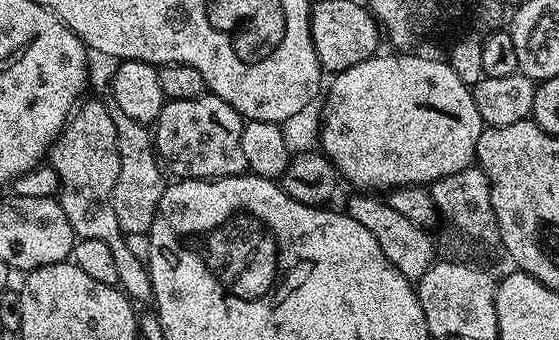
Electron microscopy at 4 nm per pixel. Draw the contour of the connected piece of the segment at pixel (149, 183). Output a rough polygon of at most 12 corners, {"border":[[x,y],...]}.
{"border":[[103,102],[117,132],[120,234],[150,232],[167,186],[146,124]]}

